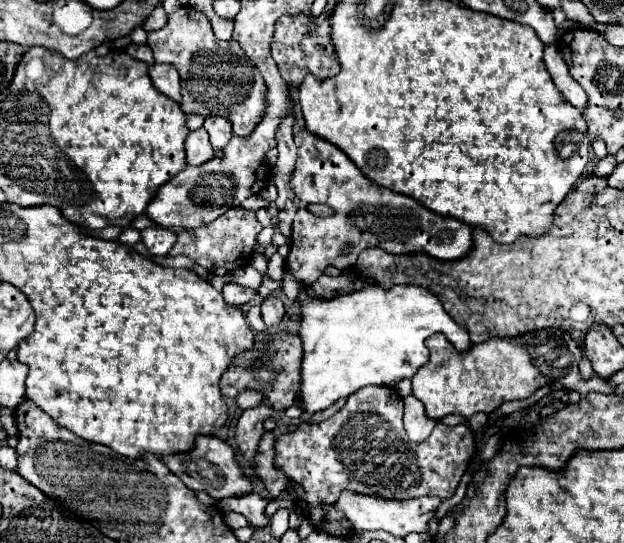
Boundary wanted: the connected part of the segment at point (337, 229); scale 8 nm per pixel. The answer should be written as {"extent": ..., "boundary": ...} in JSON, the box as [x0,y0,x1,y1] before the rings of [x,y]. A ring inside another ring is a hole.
{"extent":[286,129,472,285],"boundary":[[[306,129],[296,133],[294,141],[298,147],[298,161],[290,177],[290,185],[292,185],[294,195],[302,201],[302,205],[298,207],[296,223],[292,227],[292,245],[290,245],[286,265],[288,265],[288,271],[292,271],[292,275],[296,277],[296,281],[304,285],[312,285],[330,265],[344,271],[356,263],[356,257],[360,255],[360,251],[368,247],[378,247],[378,245],[380,249],[388,253],[396,253],[396,255],[398,253],[426,253],[436,259],[460,259],[460,255],[468,253],[468,249],[472,247],[470,225],[456,221],[452,217],[436,215],[434,211],[428,211],[424,205],[420,205],[416,199],[402,193],[394,193],[386,187],[372,183],[370,179],[364,177],[364,173],[358,171],[356,165],[352,165],[352,161],[348,159],[344,151],[334,147],[334,143],[324,141],[318,135],[310,135]],[[308,203],[328,205],[332,209],[332,215],[326,215],[326,217],[314,215],[308,209]],[[346,247],[350,247],[348,253],[344,253]]]}

